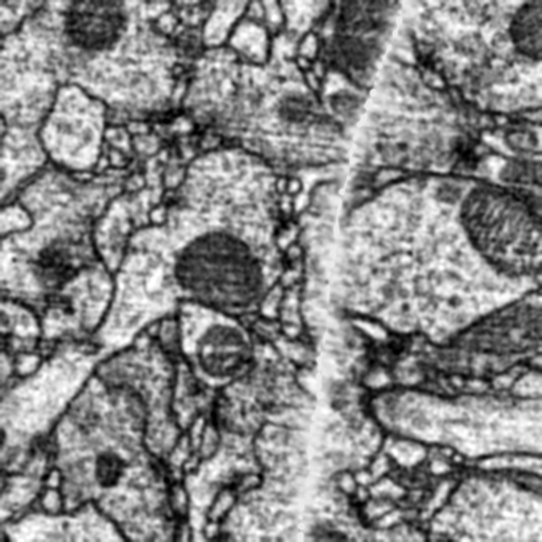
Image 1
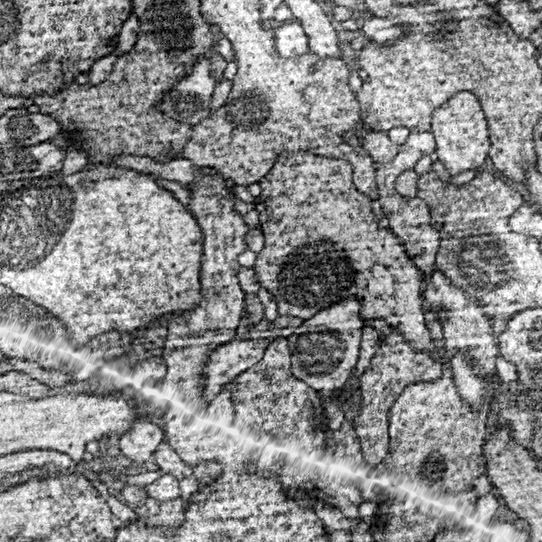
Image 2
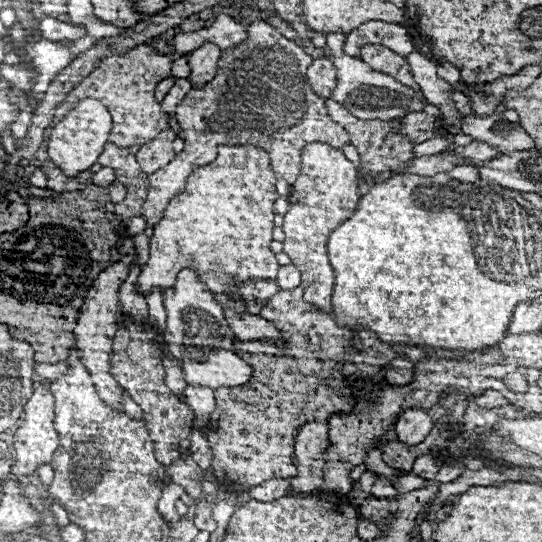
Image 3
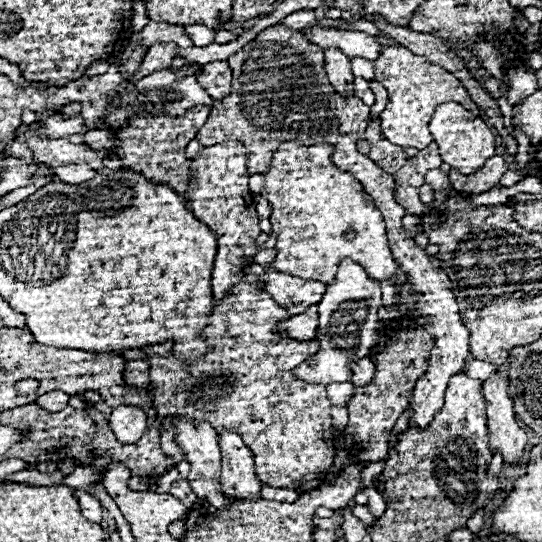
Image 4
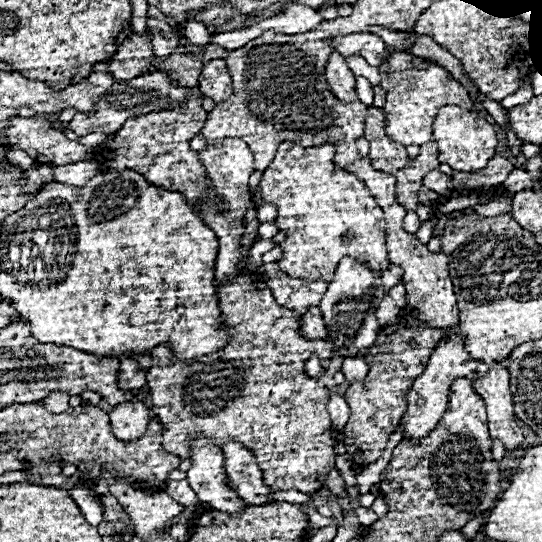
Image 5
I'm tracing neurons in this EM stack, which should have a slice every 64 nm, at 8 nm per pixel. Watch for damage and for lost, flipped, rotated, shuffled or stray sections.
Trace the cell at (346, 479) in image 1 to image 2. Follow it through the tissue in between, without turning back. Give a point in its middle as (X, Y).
(208, 471)

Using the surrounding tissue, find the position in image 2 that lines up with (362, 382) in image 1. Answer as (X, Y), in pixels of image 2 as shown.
(171, 373)

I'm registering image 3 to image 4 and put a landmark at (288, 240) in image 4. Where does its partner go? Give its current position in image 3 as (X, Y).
(253, 240)

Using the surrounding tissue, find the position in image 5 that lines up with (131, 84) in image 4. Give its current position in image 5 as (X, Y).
(131, 84)

